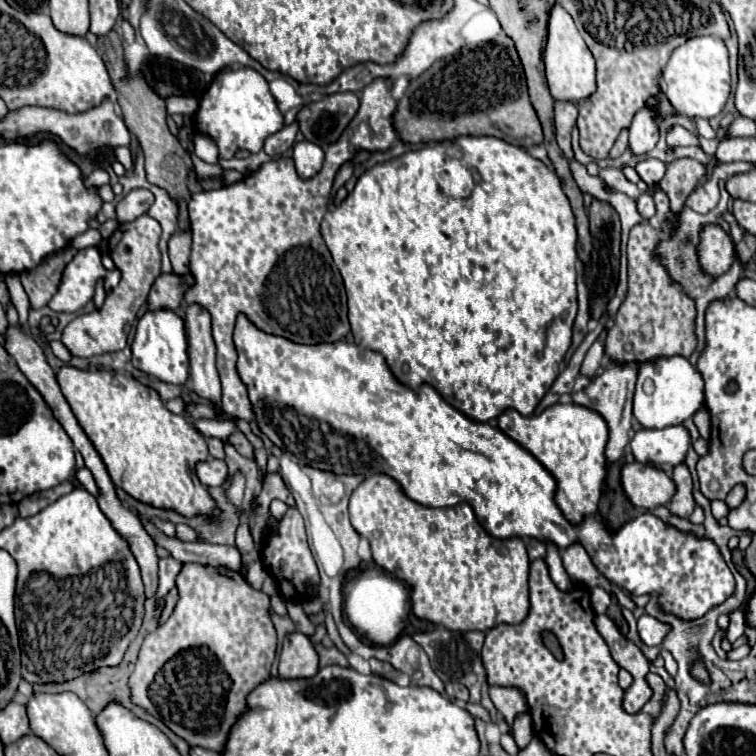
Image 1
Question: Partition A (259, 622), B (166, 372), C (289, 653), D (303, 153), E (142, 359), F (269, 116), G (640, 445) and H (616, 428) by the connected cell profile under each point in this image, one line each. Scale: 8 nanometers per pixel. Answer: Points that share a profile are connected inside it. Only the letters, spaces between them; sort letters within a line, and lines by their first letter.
A
B E
C
D
F
G
H

